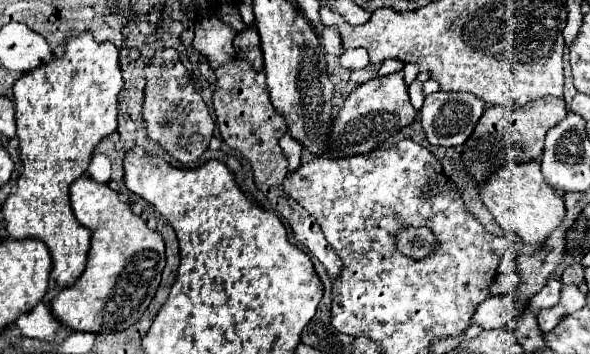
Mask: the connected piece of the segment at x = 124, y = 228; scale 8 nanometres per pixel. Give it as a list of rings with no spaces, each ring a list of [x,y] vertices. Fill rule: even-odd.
[[[79,177],[69,187],[71,195],[71,209],[81,225],[91,229],[91,247],[87,255],[87,265],[81,277],[73,283],[63,287],[51,301],[51,313],[63,327],[71,331],[83,333],[115,333],[131,327],[139,317],[145,313],[147,305],[155,297],[155,291],[161,281],[161,271],[165,267],[165,245],[163,237],[157,231],[151,231],[147,223],[131,211],[131,205],[121,201],[119,195],[103,183],[97,183],[89,177]]]

